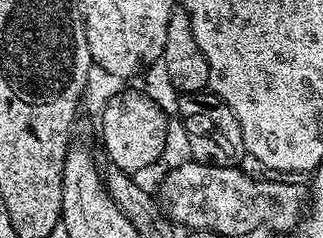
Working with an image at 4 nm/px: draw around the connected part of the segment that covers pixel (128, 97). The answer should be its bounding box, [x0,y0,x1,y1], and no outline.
[98,90,168,173]

